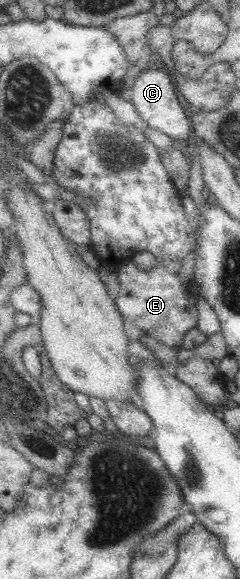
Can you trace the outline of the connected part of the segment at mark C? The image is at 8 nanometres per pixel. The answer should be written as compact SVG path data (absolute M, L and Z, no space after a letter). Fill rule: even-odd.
M145 68L135 76L133 83L127 83L130 84L127 98L134 105L136 112L145 121L147 127L161 131L172 140L185 141L188 137L187 133L191 129L191 121L187 121L187 117L177 101L173 80L166 70Z

